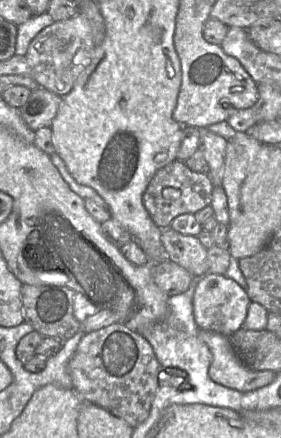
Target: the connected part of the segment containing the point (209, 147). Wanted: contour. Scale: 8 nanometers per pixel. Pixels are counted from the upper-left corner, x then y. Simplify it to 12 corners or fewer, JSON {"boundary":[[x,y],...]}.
{"boundary":[[201,130],[213,186],[222,186],[227,140]]}

